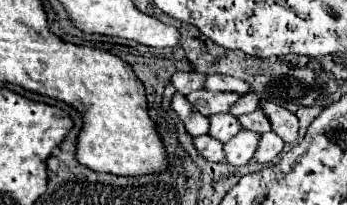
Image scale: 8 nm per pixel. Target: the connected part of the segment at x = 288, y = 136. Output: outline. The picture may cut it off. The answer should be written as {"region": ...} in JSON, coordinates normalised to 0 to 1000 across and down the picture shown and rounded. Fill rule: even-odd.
{"region":[[[752,502],[752,532],[769,551],[769,571],[781,571],[781,610],[787,639],[821,688],[821,698],[844,698],[862,659],[862,580],[833,551],[827,532],[793,512],[793,502]]]}

